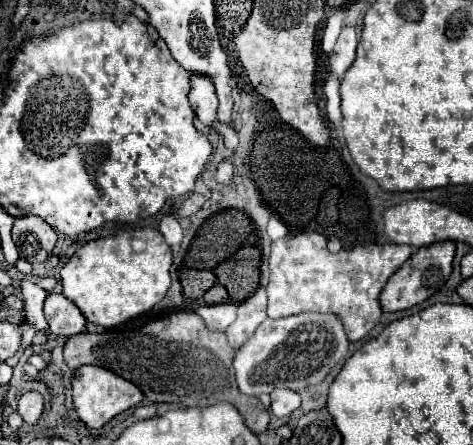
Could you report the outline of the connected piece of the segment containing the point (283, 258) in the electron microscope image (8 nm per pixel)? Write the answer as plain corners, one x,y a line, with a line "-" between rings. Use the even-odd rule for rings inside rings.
266,226
264,237
267,238
267,243
258,244
262,248
260,267
262,258
268,258
269,284
267,289
259,285
259,288
267,290
267,298
269,294
269,306
267,302
265,308
267,318
285,318
299,312
335,312
347,322
345,330
349,340
361,340
369,330
373,330
373,326
381,318
379,294
385,282
403,262
409,260
413,248
391,242
367,242
351,250
341,250
333,254
327,250
323,234
301,232
297,236
287,236
289,234
287,228
287,234
283,238
271,240

